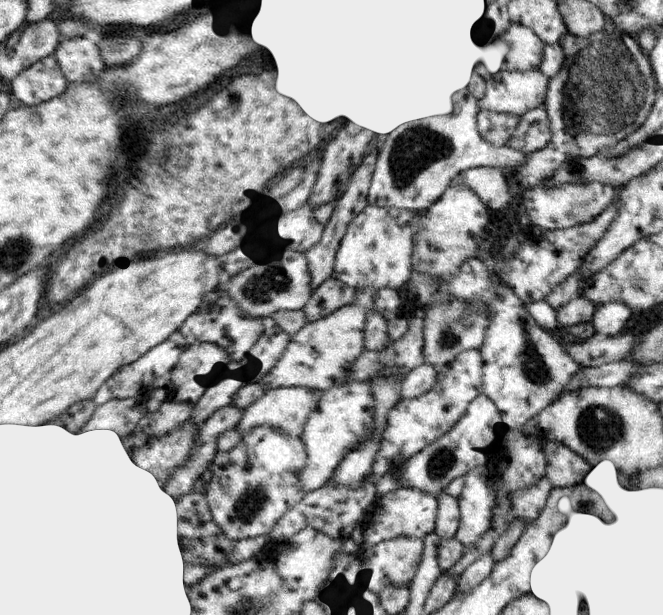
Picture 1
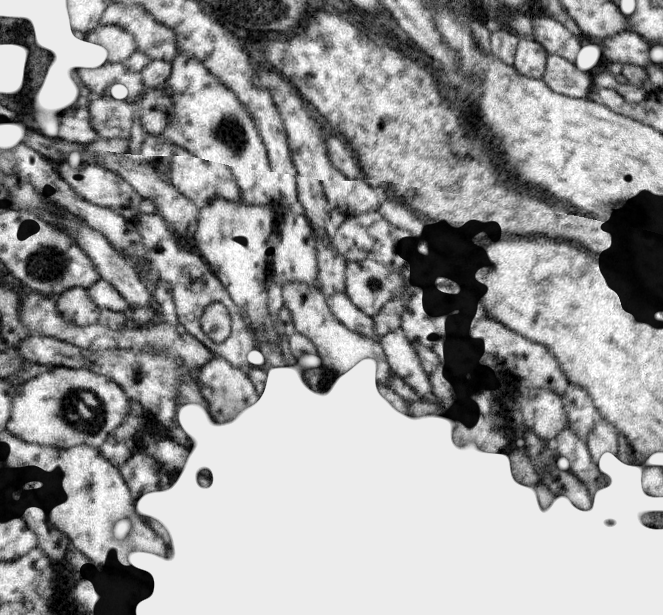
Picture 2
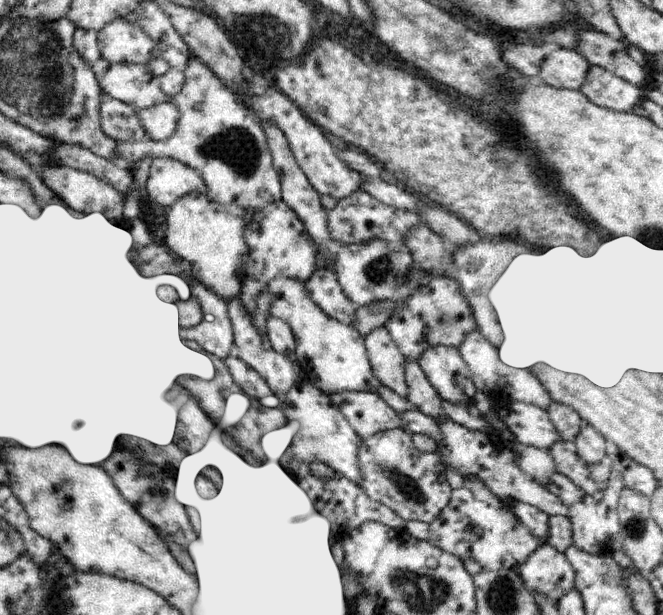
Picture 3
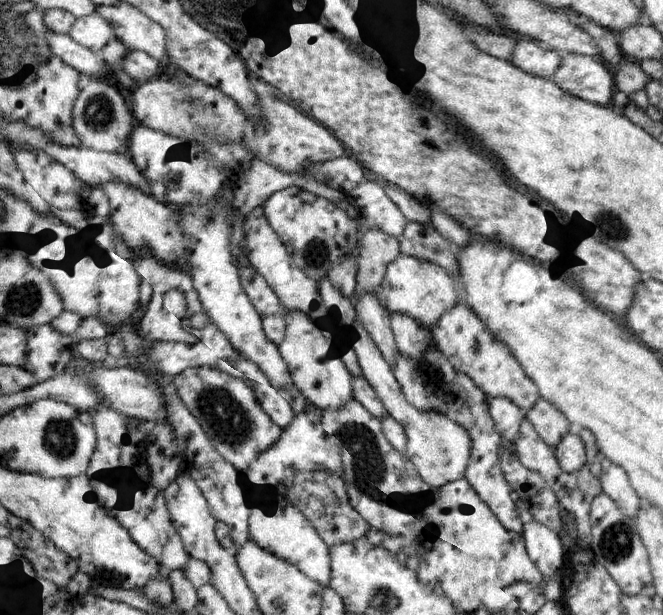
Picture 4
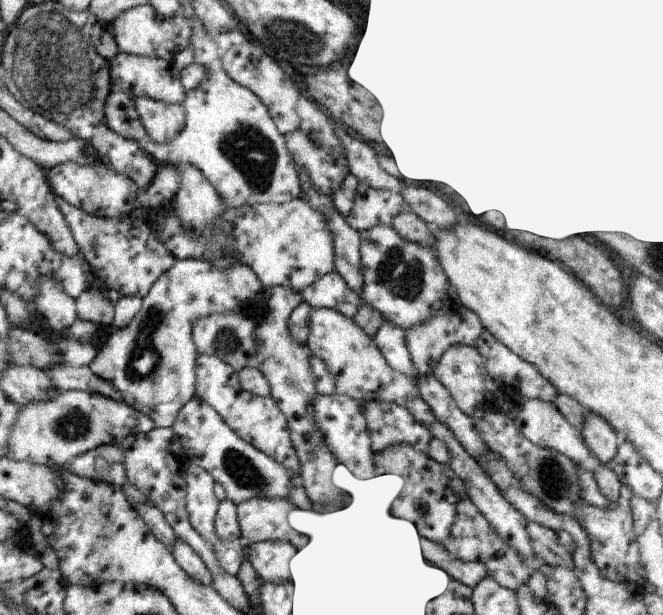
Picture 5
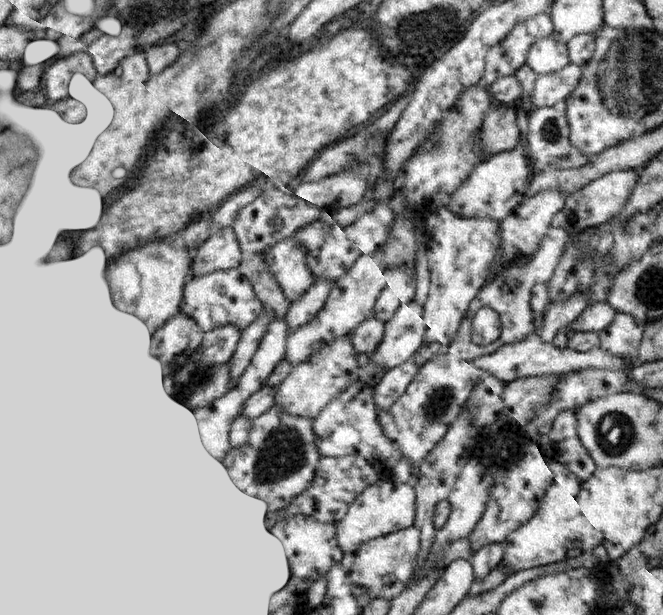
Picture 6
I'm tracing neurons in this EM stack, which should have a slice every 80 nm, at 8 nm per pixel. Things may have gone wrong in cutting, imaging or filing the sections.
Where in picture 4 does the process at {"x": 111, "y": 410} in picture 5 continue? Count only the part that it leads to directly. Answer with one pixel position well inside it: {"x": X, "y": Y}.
{"x": 53, "y": 438}

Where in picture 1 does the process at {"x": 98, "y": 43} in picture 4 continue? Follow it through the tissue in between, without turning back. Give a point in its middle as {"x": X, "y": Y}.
{"x": 521, "y": 48}

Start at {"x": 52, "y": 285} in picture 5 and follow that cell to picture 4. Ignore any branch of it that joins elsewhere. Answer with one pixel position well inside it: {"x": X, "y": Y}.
{"x": 49, "y": 351}

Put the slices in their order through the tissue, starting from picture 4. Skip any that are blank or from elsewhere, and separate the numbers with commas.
4, 6, 2, 3, 1, 5

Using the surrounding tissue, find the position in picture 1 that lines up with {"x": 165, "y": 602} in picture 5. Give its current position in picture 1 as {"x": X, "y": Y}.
{"x": 504, "y": 606}

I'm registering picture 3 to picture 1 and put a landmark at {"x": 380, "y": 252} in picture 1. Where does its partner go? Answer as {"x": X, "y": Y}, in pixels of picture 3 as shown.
{"x": 274, "y": 248}

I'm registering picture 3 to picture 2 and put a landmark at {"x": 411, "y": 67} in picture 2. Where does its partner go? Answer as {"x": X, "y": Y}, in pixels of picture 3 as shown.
{"x": 393, "y": 76}

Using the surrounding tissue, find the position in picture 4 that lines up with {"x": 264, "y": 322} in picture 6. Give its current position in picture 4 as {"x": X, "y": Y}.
{"x": 375, "y": 314}

